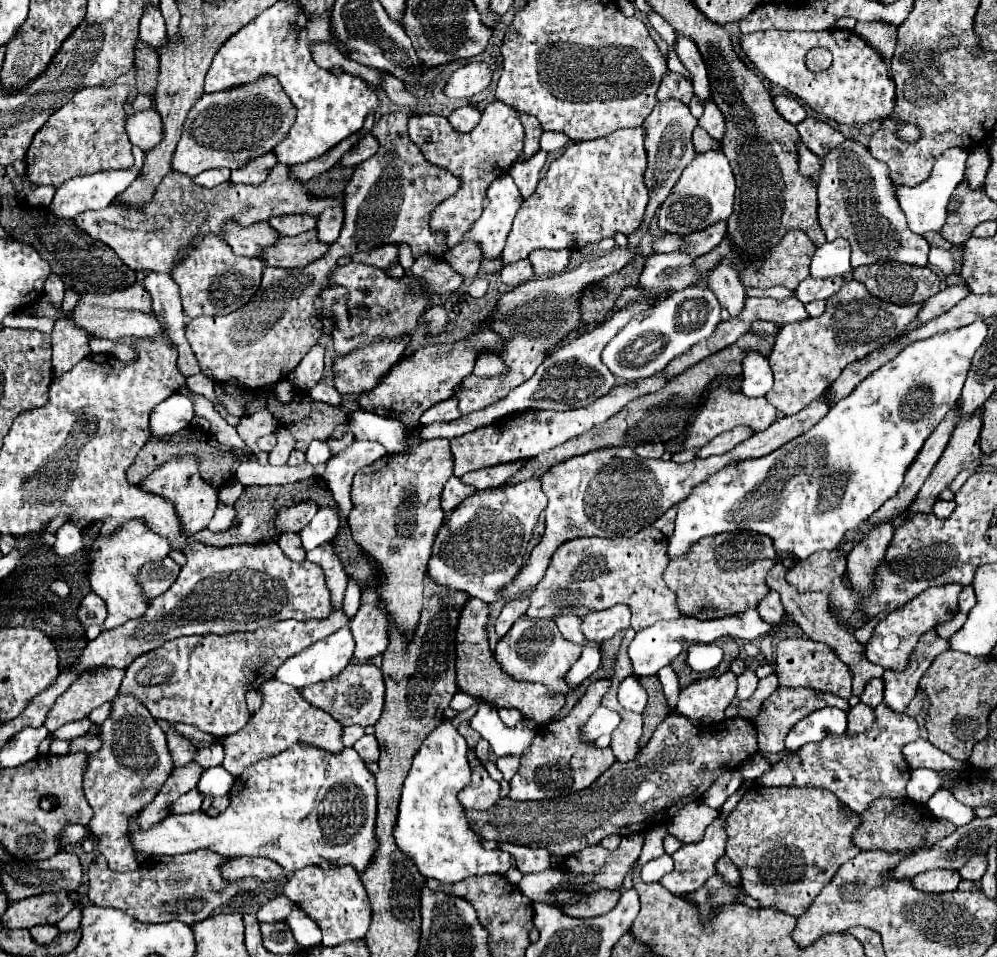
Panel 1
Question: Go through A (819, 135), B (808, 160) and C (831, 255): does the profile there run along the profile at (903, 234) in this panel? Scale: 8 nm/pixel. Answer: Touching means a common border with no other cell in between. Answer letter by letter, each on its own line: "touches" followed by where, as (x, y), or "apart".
A: touches (834, 148)
B: touches (820, 173)
C: touches (849, 248)

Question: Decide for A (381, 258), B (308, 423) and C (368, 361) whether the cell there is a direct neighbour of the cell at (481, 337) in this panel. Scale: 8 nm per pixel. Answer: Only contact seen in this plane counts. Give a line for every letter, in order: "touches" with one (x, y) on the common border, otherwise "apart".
A: apart
B: touches (358, 402)
C: touches (381, 377)

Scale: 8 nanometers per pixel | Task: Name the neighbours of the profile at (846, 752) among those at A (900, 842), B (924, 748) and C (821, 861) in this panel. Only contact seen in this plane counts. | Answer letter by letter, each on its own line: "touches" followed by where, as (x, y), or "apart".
A: touches (881, 797)
B: touches (904, 756)
C: touches (813, 787)

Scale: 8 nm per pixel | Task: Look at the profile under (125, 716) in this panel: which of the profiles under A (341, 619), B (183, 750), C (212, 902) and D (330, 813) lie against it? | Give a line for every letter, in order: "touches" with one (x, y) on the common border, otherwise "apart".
A: touches (140, 701)
B: touches (168, 749)
C: touches (113, 869)
D: touches (131, 843)

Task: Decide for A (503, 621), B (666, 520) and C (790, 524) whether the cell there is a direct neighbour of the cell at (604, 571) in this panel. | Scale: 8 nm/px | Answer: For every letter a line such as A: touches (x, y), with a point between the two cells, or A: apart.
A: touches (528, 606)
B: touches (659, 530)
C: touches (667, 548)

